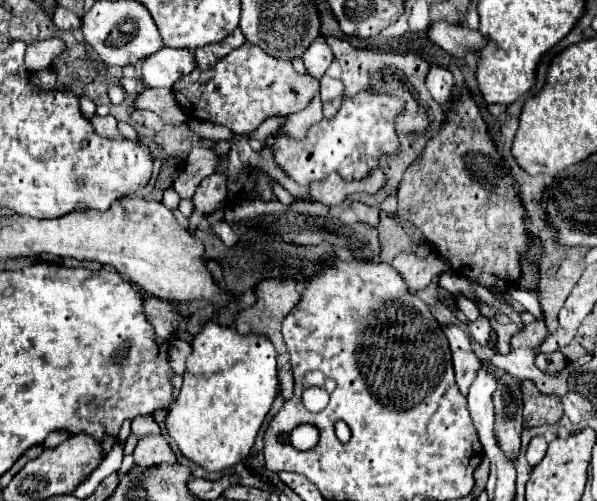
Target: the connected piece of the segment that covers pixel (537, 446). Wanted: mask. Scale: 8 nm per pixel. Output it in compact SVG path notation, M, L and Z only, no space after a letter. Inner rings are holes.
M536 436L536 438L532 438L532 442L530 442L528 450L526 450L526 460L528 460L528 464L530 464L532 468L544 458L546 448L548 448L548 444L546 444L544 436Z

